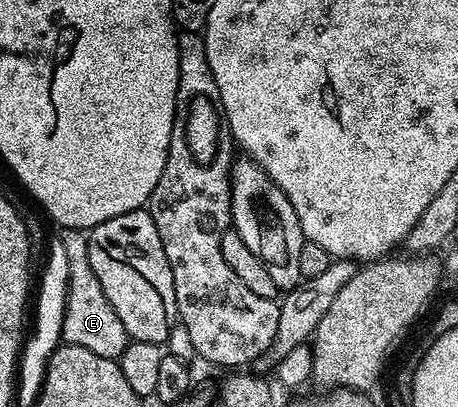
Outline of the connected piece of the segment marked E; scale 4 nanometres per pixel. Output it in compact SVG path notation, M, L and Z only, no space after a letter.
M67 229L61 231L60 237L68 256L67 302L61 341L67 346L88 348L88 352L96 352L96 356L117 360L124 352L128 335L124 324L120 324L120 316L116 316L116 308L108 304L100 280L96 280L96 272L92 272L92 264L88 264L88 237L81 230Z

